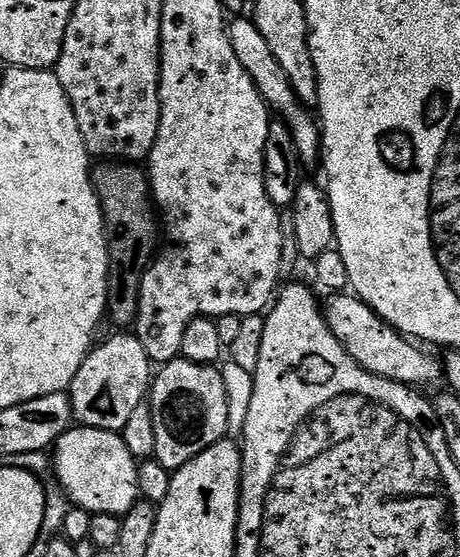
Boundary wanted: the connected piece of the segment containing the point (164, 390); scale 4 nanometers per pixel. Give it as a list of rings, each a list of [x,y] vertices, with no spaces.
[[[182,357],[162,364],[149,388],[149,406],[153,413],[153,434],[157,436],[157,449],[153,458],[169,472],[178,471],[189,461],[193,461],[193,457],[205,453],[205,449],[219,443],[228,434],[229,400],[226,396],[225,381],[218,366],[194,363]]]

